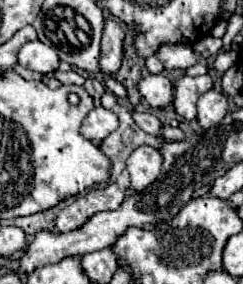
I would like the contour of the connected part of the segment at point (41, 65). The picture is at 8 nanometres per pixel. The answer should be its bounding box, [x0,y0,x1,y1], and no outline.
[19,40,59,74]

